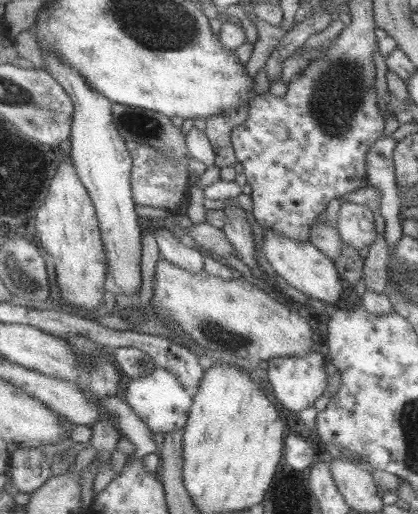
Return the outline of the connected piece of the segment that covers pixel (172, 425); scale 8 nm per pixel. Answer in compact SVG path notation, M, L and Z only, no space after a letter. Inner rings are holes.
M157 366L154 373L142 378L125 381L127 402L156 433L172 433L174 429L184 430L194 403L194 393L186 388L179 377L170 370Z

